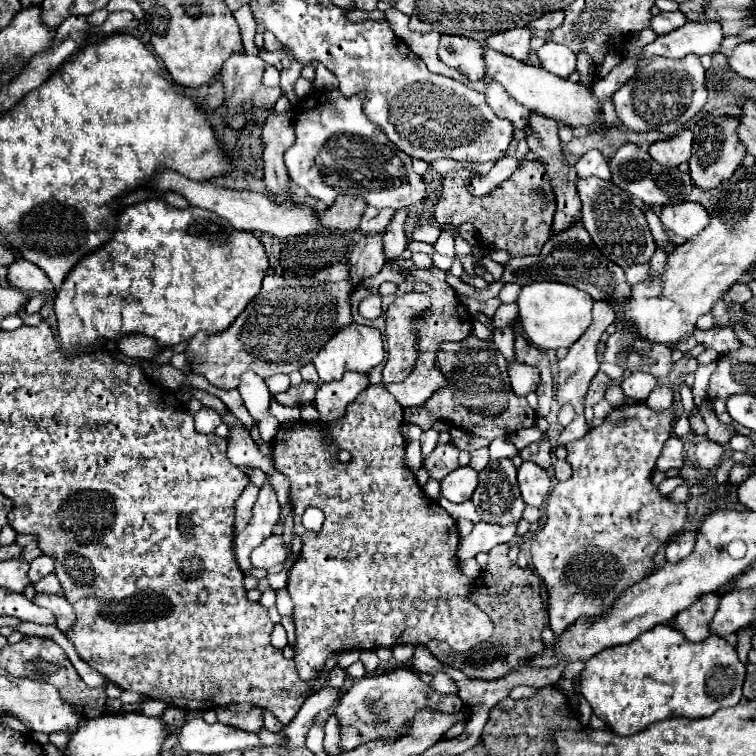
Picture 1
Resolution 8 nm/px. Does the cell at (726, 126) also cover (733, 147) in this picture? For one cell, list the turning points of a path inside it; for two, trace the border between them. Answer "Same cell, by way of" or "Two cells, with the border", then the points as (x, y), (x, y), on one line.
Same cell, by way of (729, 137)

